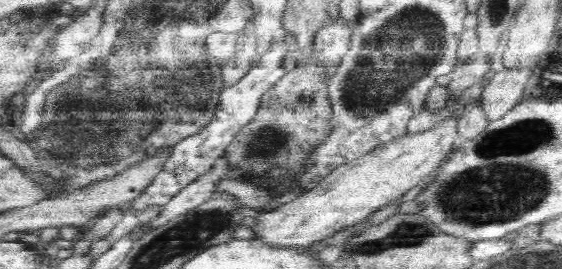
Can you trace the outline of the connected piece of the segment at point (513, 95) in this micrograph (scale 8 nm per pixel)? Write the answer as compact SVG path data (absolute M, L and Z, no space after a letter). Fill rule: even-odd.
M505 67L489 79L483 90L477 90L488 120L501 119L500 117L510 107L514 107L518 101L524 98L525 87L532 70Z

